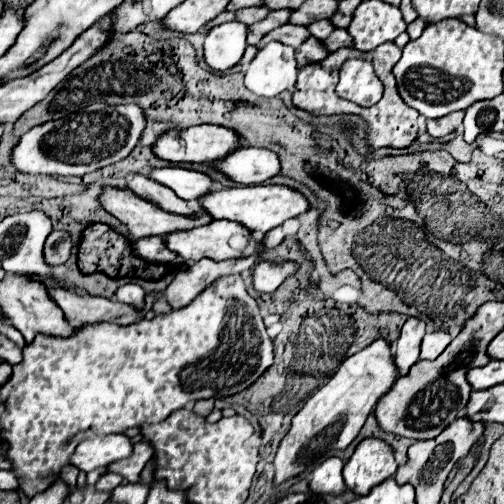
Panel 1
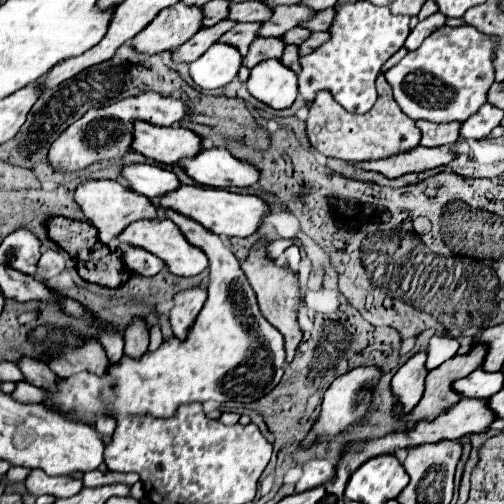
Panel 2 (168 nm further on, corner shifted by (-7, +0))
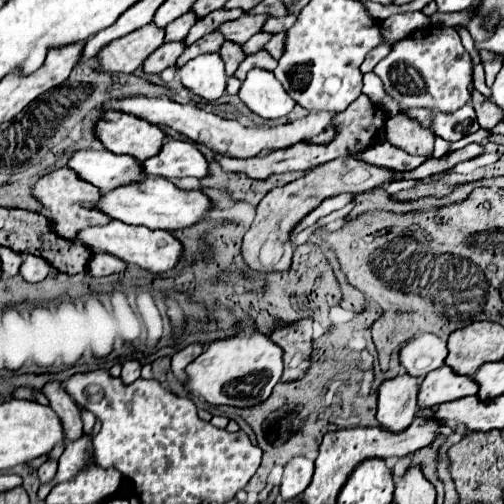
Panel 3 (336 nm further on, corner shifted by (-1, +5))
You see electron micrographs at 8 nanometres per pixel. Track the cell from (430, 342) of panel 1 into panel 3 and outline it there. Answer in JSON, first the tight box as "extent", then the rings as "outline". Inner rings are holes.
{"extent":[401,333,447,377],"outline":[[[433,333],[417,335],[401,349],[401,365],[413,377],[427,375],[429,371],[441,367],[445,357],[447,343]]]}

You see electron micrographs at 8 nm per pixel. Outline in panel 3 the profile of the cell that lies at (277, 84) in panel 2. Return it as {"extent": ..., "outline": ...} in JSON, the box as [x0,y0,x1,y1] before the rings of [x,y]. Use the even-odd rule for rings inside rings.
{"extent":[239,69,295,119],"outline":[[[251,69],[239,89],[241,101],[257,115],[265,119],[287,115],[295,101],[285,93],[281,83],[271,71]]]}

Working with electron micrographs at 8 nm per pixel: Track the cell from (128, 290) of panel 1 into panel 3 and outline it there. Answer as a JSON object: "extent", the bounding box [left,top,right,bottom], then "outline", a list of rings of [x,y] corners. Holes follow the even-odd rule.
{"extent":[121,359,141,383],"outline":[[[139,359],[123,363],[123,371],[121,371],[123,383],[133,383],[139,375],[141,375],[141,361]]]}

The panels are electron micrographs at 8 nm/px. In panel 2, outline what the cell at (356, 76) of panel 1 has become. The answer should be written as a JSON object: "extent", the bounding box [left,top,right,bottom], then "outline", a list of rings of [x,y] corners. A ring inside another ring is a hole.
{"extent":[299,2,409,114],"outline":[[[353,2],[353,4],[335,4],[335,18],[329,26],[329,40],[315,48],[311,54],[301,56],[299,96],[313,104],[315,94],[329,90],[345,110],[355,114],[365,114],[375,104],[375,78],[381,66],[403,46],[409,34],[409,16],[395,16],[389,8]]]}

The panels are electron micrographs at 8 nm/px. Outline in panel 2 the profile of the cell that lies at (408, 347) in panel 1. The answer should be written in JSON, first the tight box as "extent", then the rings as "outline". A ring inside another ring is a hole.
{"extent":[391,352,427,414],"outline":[[[425,352],[415,354],[407,360],[391,380],[391,394],[397,404],[401,404],[403,414],[409,414],[421,400],[425,388],[427,370],[423,368],[423,360],[427,358]]]}

